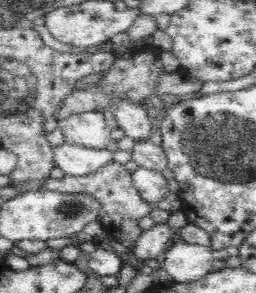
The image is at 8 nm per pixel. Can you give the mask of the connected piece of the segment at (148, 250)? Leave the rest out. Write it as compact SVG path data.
M166 222L155 224L150 229L142 231L137 238L133 253L140 262L152 260L160 253L164 253L172 244L175 240L175 232Z

